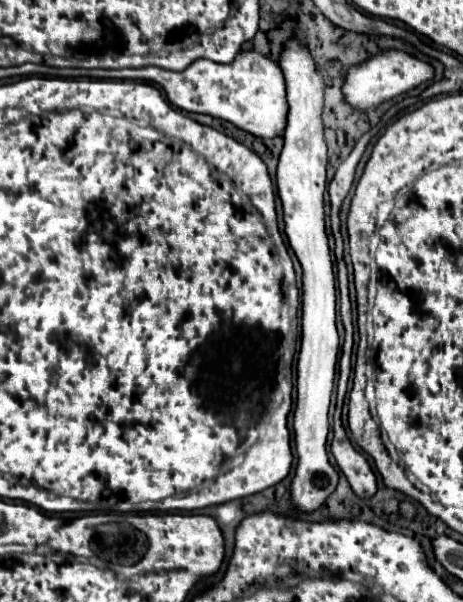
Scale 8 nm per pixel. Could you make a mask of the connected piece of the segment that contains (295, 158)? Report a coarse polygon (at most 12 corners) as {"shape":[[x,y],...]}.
{"shape":[[306,44],[280,52],[288,126],[278,162],[302,264],[294,440],[298,510],[338,484],[328,406],[338,360],[324,192],[324,80]]}

